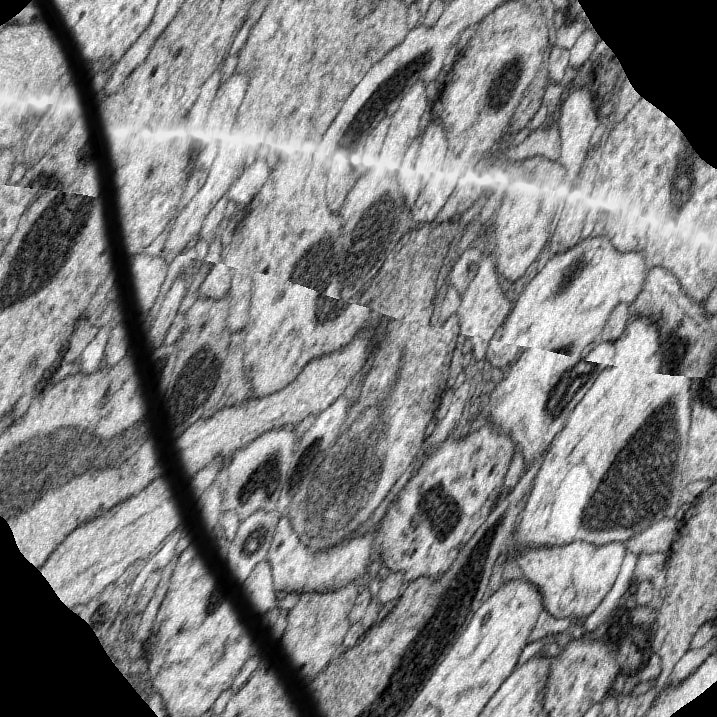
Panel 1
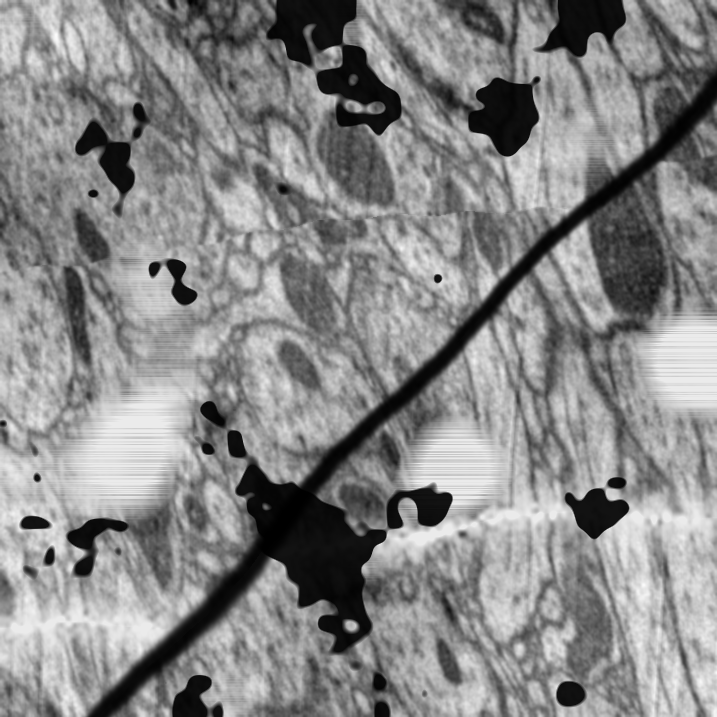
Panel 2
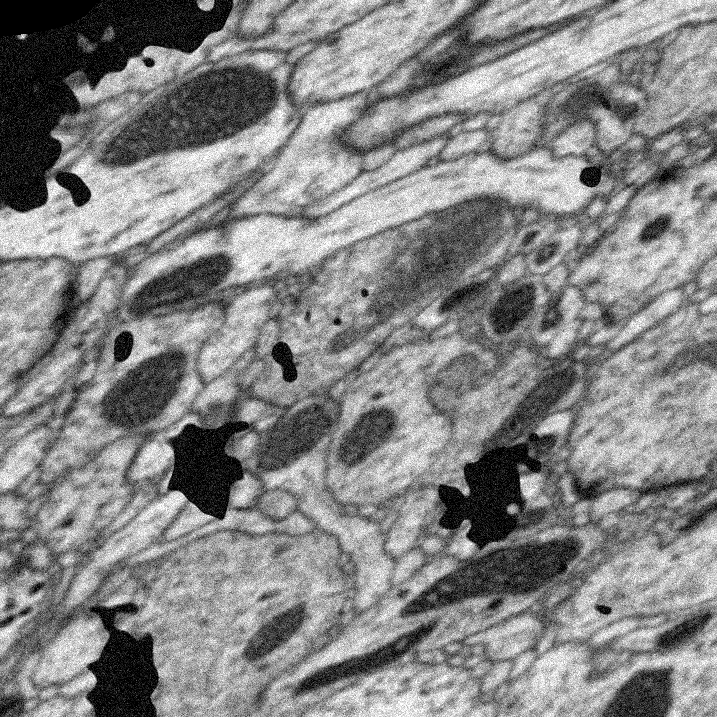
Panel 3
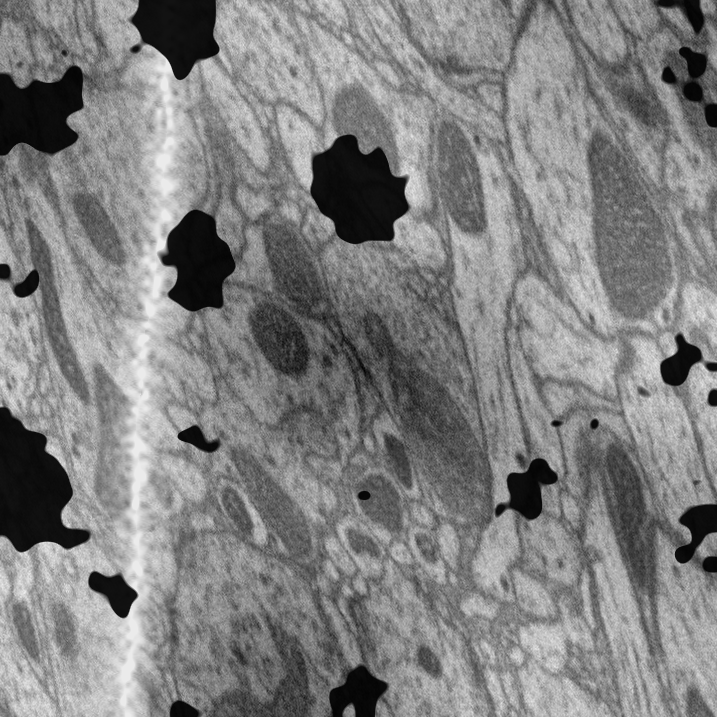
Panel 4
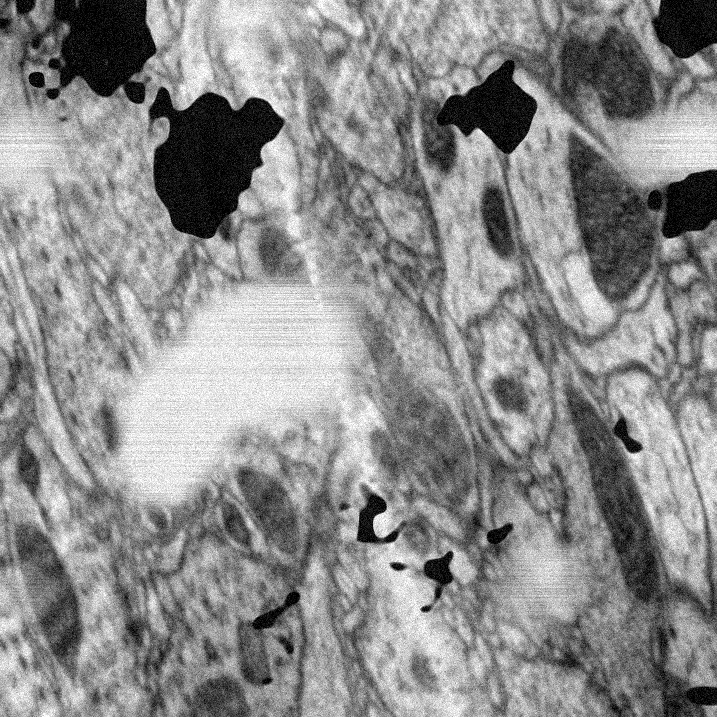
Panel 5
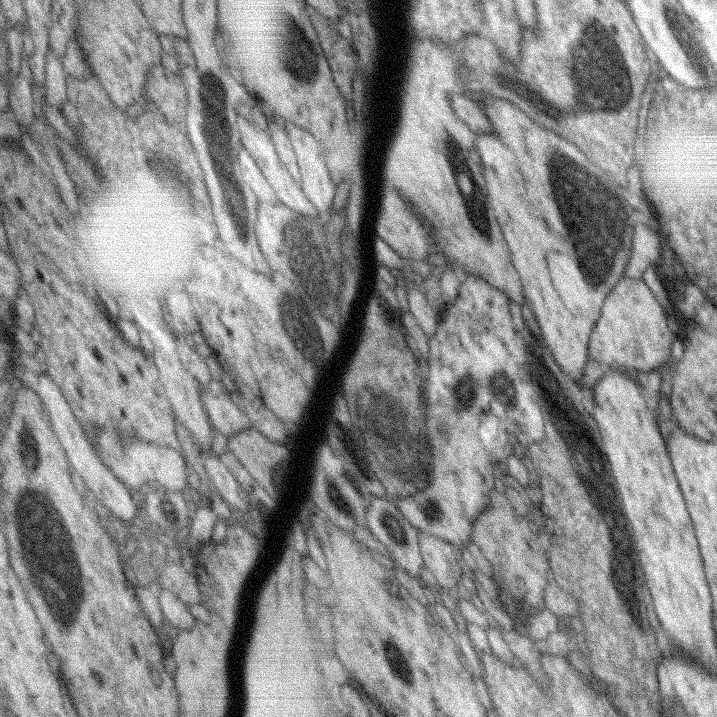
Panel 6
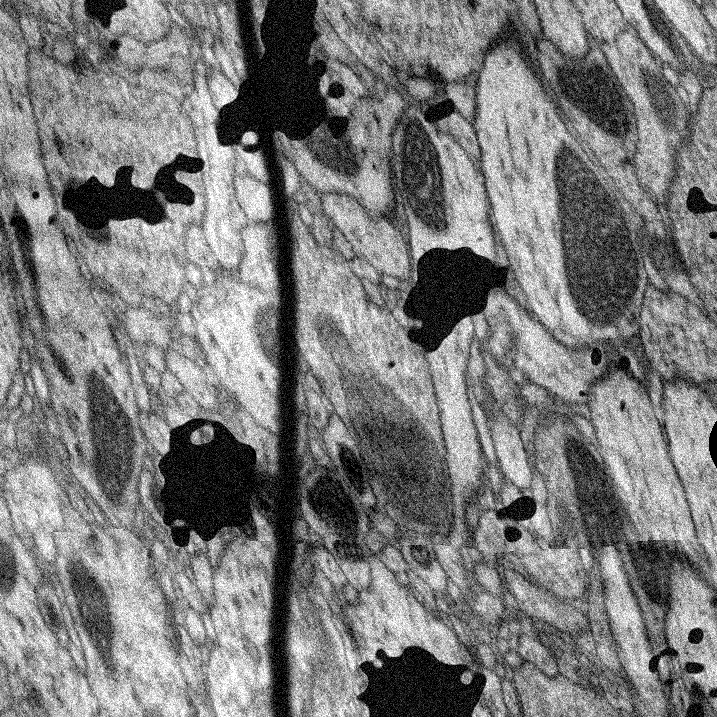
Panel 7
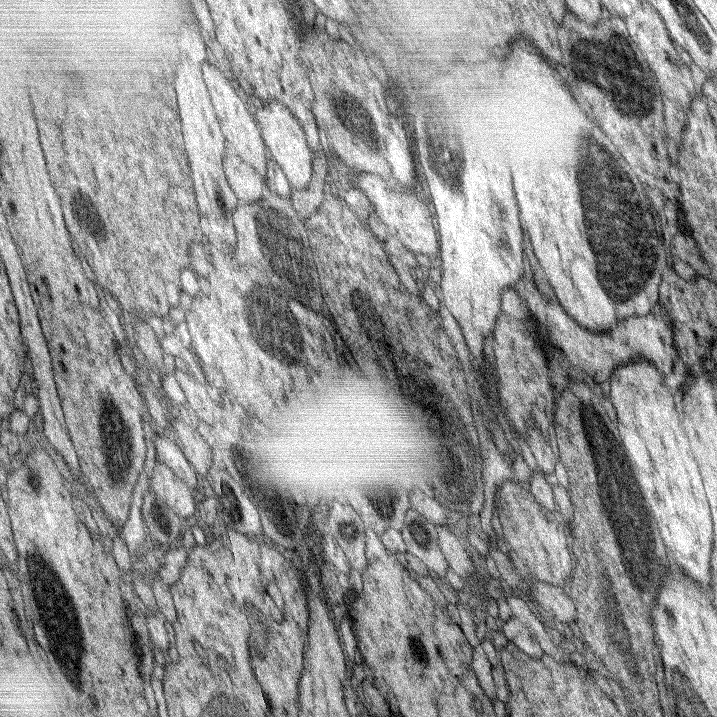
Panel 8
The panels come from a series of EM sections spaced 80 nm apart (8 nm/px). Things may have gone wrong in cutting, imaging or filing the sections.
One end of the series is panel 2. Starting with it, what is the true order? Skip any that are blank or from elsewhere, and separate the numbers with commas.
2, 3, 4, 7, 8, 5, 1, 6

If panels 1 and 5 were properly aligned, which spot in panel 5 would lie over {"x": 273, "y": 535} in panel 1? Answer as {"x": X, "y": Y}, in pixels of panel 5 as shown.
{"x": 425, "y": 514}

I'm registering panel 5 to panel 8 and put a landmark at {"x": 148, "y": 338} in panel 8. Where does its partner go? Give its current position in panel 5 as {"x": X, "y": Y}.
{"x": 148, "y": 332}

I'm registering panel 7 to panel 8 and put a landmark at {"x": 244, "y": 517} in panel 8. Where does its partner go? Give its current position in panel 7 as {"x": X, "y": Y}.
{"x": 256, "y": 531}

